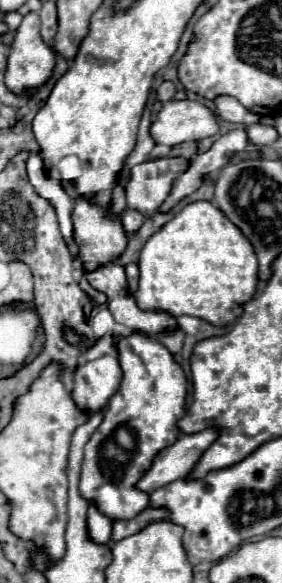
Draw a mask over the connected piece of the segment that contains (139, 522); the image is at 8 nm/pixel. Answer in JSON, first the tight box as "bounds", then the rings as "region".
{"bounds":[109,507,170,544],"region":[[[149,507],[131,520],[115,521],[109,544],[136,534],[152,521],[168,519],[169,516],[170,511],[168,509]]]}

